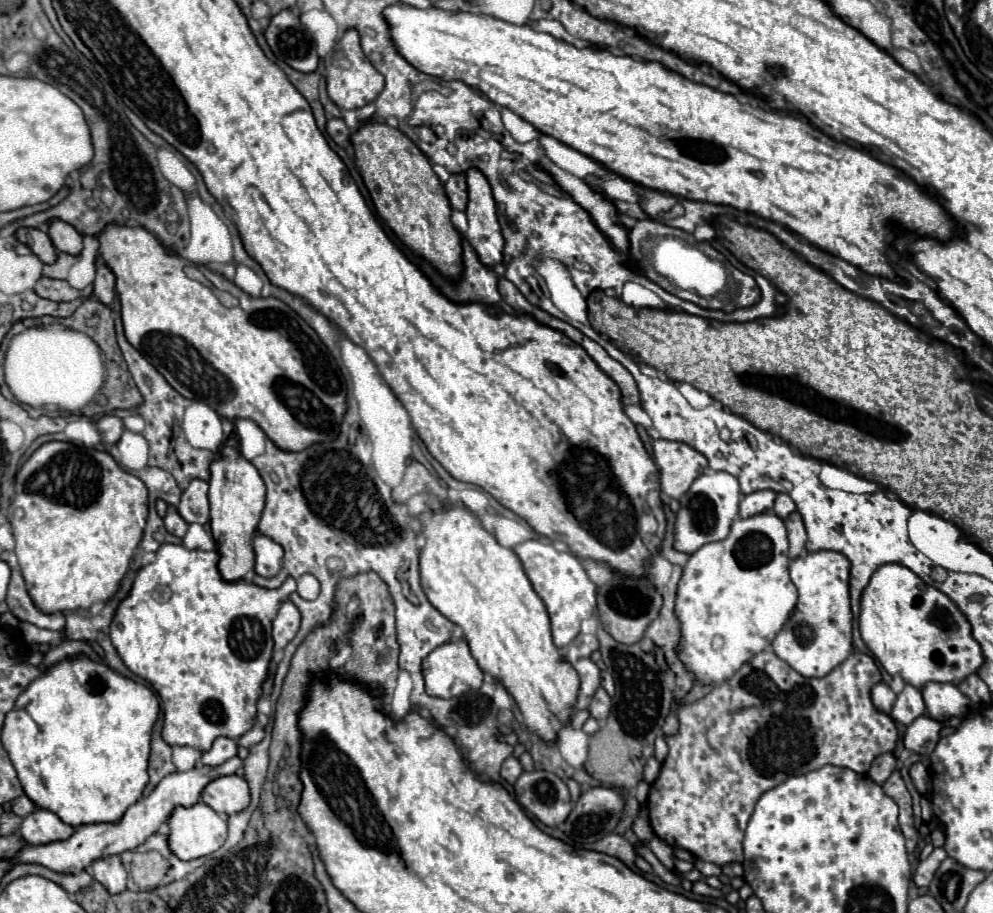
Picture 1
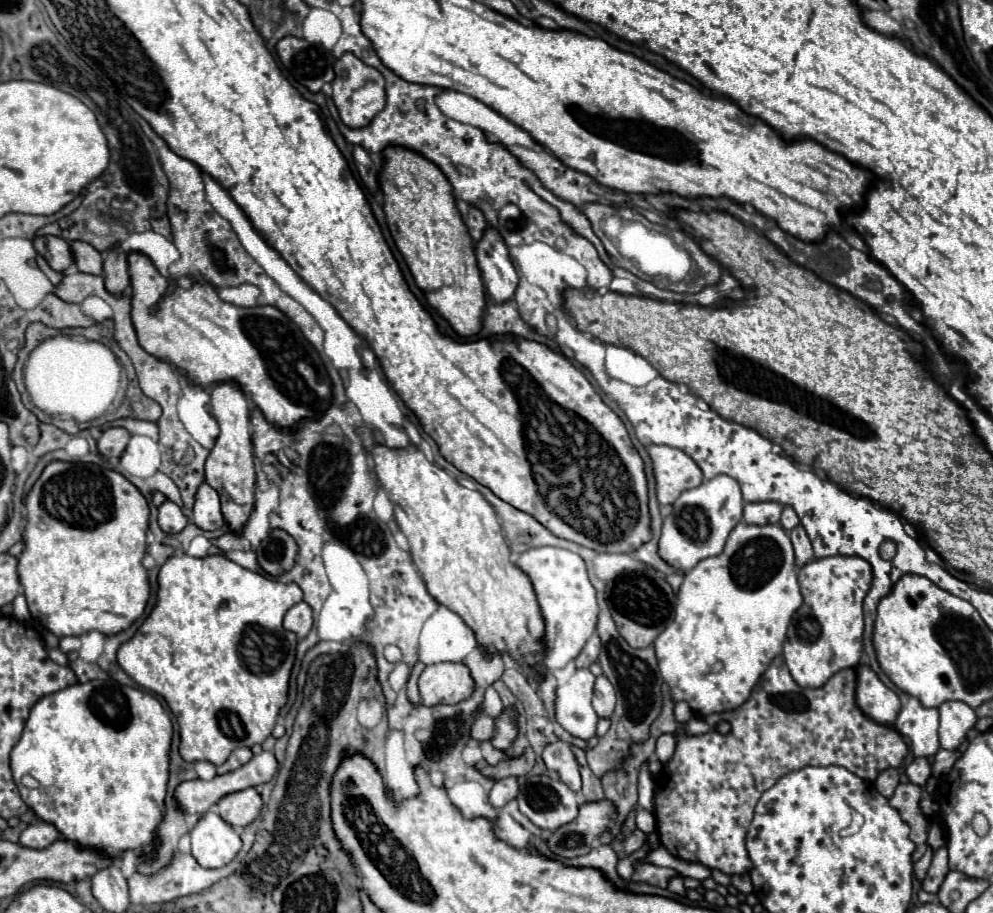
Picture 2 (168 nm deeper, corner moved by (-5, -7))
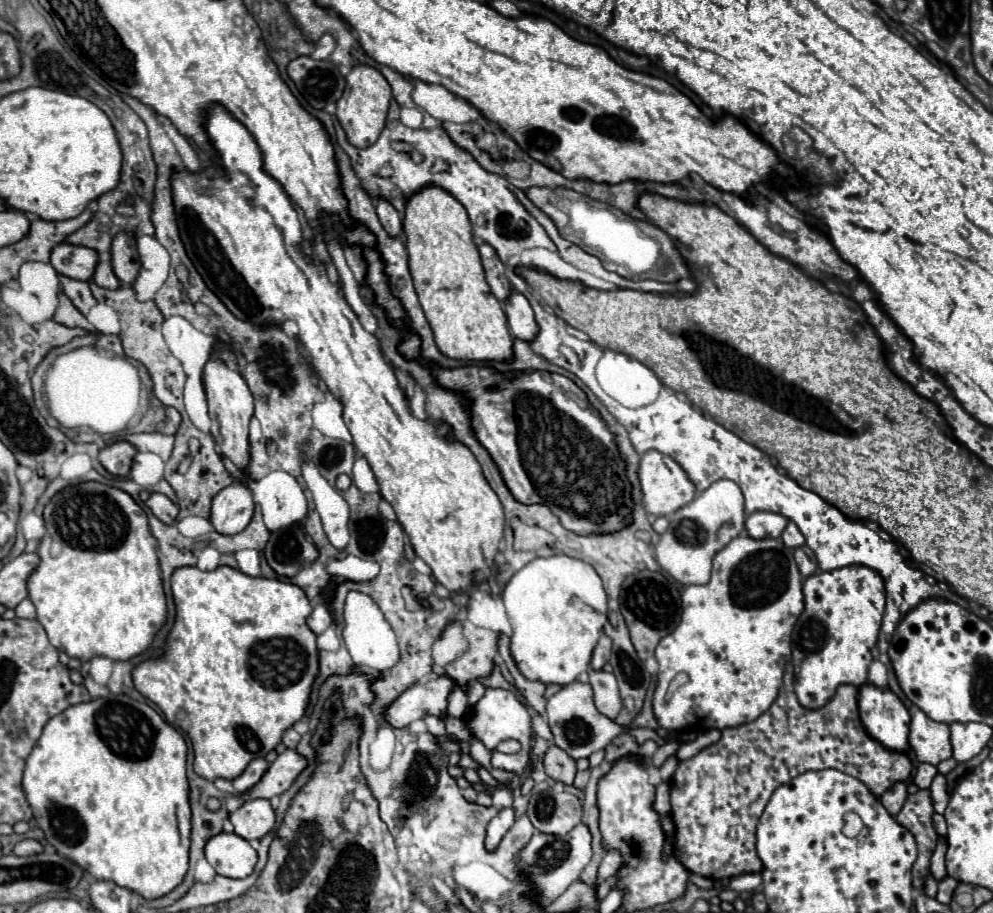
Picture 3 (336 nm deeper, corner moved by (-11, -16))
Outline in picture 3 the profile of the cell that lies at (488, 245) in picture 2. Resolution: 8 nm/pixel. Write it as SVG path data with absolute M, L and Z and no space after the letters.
M513 290L503 304L503 310L507 314L511 336L531 342L533 336L537 334L537 324L533 320L533 310L529 300L521 292Z

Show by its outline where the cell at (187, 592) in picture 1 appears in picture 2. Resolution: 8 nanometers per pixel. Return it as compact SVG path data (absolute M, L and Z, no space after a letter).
M181 553L165 561L159 571L157 605L135 637L121 645L117 661L137 685L165 699L179 723L179 753L187 763L209 761L221 765L233 749L261 745L271 735L279 709L287 703L289 675L297 651L297 635L283 629L283 617L301 599L299 585L271 581L243 569L225 555L195 559Z

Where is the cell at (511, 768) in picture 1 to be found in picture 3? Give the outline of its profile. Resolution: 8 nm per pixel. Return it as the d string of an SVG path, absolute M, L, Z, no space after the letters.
M513 806L499 810L499 814L487 826L487 840L485 840L487 848L495 848L499 844L499 840L503 838L503 834L513 826L513 822L515 822Z

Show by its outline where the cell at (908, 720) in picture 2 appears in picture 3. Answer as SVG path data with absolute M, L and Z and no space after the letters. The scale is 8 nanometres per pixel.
M917 710L911 716L909 744L915 750L915 756L919 762L937 766L939 762L951 758L949 726L931 720L921 710Z

